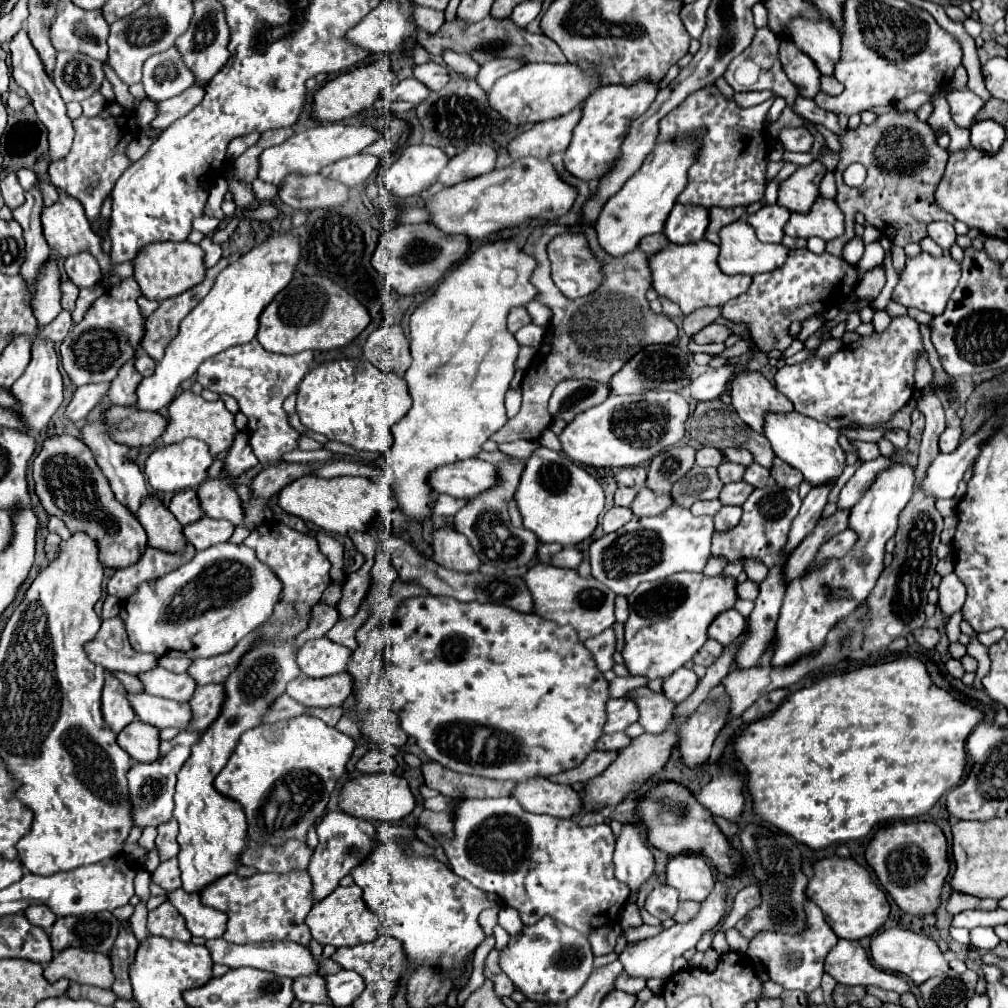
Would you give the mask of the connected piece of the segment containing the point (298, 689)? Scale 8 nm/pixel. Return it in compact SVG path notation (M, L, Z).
M338 673L330 677L298 677L288 683L286 693L306 707L340 707L352 693L350 673Z

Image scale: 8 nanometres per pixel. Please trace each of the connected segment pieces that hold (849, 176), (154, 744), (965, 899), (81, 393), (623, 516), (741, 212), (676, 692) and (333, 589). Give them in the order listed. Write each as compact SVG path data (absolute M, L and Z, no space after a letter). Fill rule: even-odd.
M856 164L854 167L848 167L846 173L843 173L844 182L852 187L859 187L866 178L866 168L862 164Z
M132 721L118 733L118 745L134 759L150 763L158 759L158 729L142 721Z
M954 891L946 909L950 915L956 915L956 913L962 913L966 909L982 909L982 911L990 911L990 909L996 909L998 907L998 899L978 899L974 895L966 895L966 893L960 893L960 891Z
M108 383L78 387L64 411L64 417L70 419L72 423L80 423L92 411L92 407L106 395L106 391L108 391Z
M612 507L610 511L606 511L604 519L602 519L602 529L604 533L612 533L616 529L620 529L624 523L628 523L632 519L632 511L628 507Z
M738 206L734 208L722 209L722 207L712 207L710 209L710 227L706 231L706 239L712 243L720 243L720 229L738 221L746 215L744 207Z
M680 667L678 671L674 671L674 675L670 675L668 679L664 679L662 691L664 691L664 695L670 701L680 703L682 699L686 699L686 695L690 695L690 691L694 691L696 685L698 685L696 673L692 669Z
M330 584L323 592L321 602L336 609L336 605L342 596L342 587L336 584Z

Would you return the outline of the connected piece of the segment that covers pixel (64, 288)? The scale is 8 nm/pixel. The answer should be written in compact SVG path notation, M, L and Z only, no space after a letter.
M68 279L68 281L60 283L60 291L62 291L62 309L72 313L74 311L74 301L78 297L78 287Z

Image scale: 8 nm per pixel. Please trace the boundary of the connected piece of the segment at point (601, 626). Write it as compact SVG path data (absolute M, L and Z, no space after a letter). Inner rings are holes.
M536 565L528 569L522 577L534 599L534 613L550 619L558 625L570 625L578 631L578 639L586 641L614 623L614 597L604 583L598 583L594 577L582 579L576 569L560 569L550 565Z

